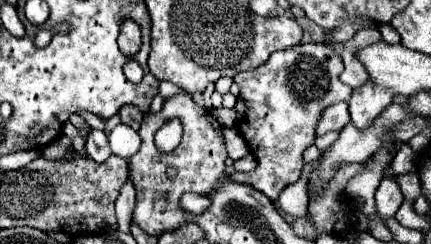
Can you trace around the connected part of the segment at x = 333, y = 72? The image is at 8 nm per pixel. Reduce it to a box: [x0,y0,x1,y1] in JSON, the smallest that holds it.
[232,43,352,201]

